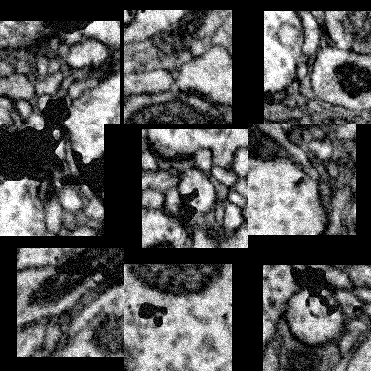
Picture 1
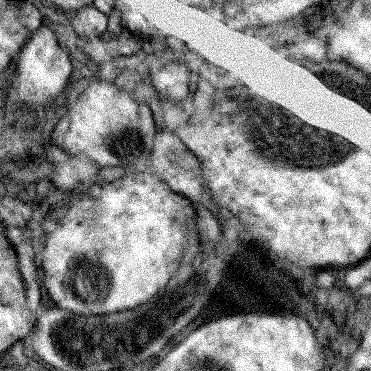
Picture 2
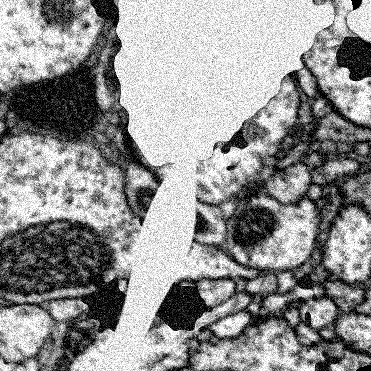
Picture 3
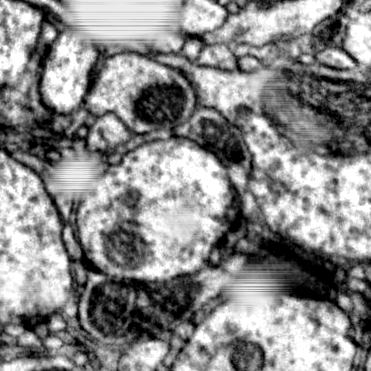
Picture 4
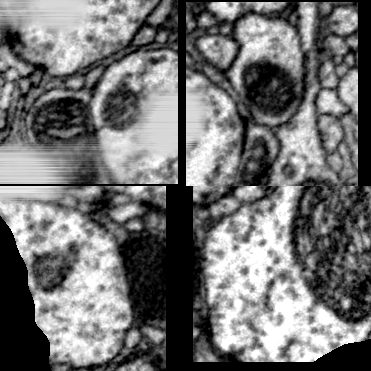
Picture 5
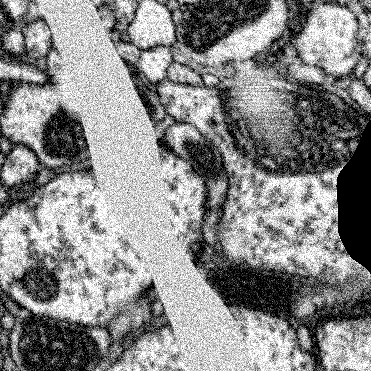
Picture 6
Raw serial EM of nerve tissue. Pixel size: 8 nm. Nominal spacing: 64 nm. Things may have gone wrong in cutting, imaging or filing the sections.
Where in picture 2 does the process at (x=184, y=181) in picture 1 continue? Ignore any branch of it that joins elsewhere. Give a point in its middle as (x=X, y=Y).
(x=173, y=81)

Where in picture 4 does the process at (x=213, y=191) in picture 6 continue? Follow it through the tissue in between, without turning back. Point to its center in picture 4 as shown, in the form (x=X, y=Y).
(x=207, y=127)

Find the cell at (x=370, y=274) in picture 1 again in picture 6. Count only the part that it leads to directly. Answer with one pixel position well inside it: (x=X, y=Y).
(x=38, y=34)

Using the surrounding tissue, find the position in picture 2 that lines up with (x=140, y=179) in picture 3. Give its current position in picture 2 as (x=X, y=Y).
(x=194, y=187)

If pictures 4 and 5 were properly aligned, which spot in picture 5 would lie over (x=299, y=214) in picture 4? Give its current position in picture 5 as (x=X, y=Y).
(x=232, y=254)

